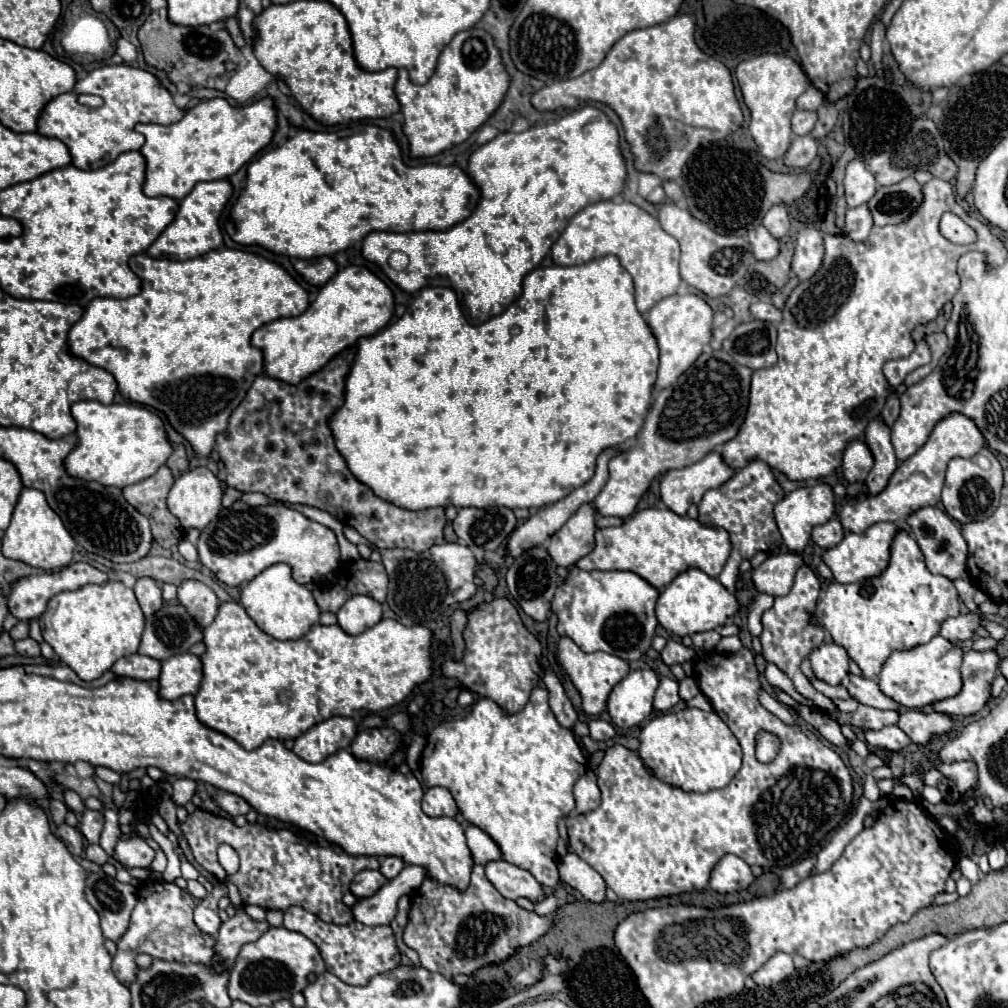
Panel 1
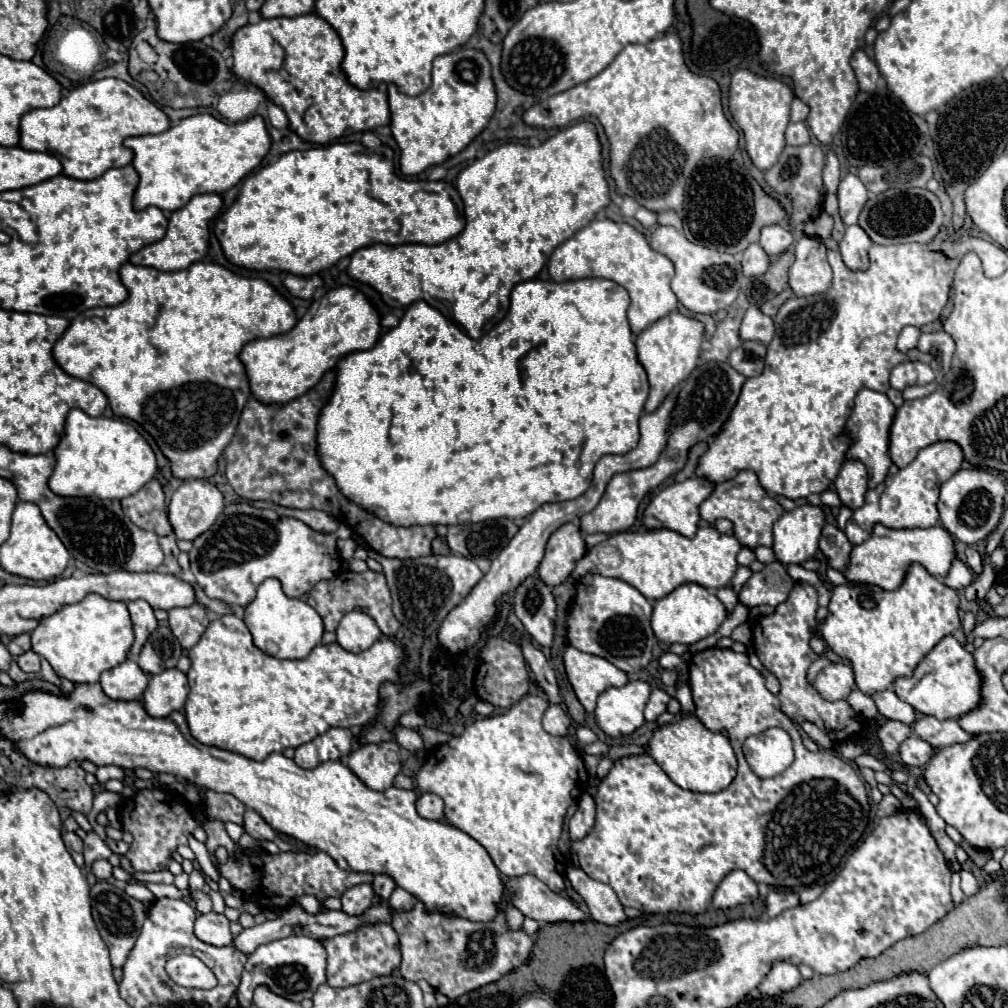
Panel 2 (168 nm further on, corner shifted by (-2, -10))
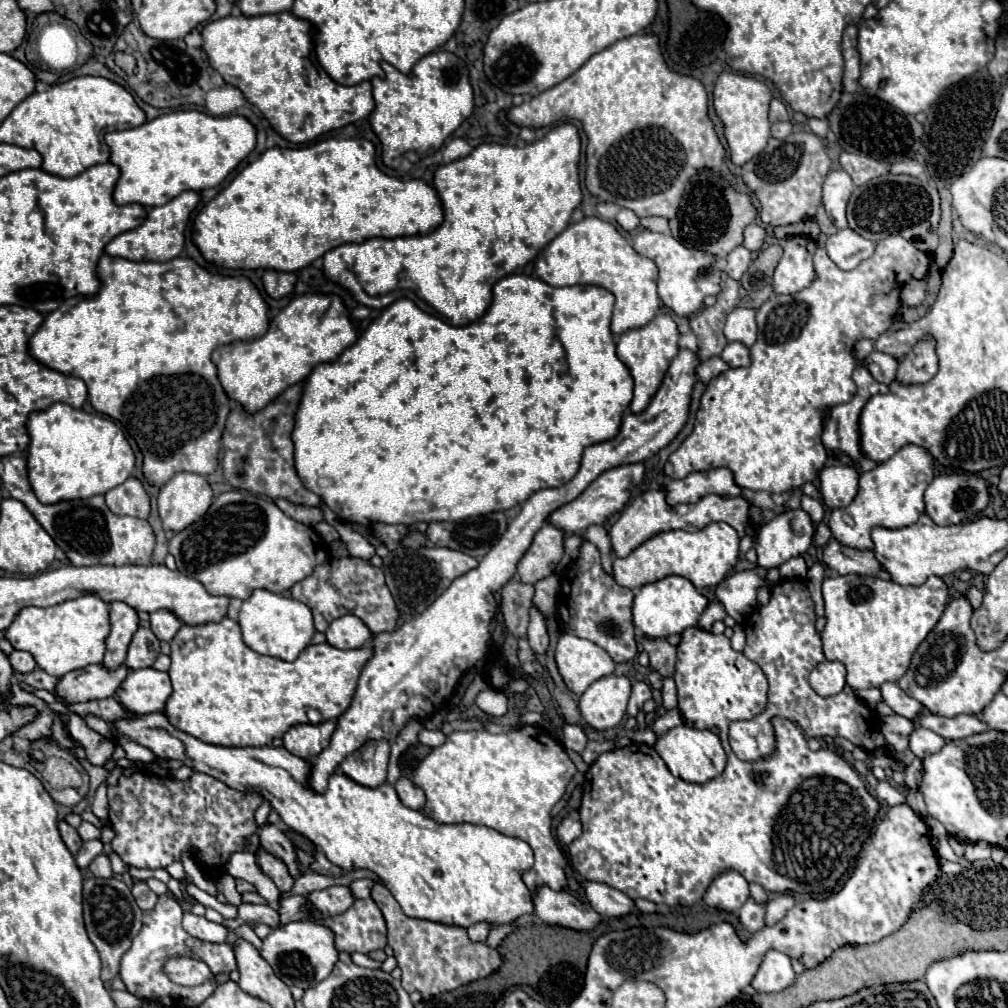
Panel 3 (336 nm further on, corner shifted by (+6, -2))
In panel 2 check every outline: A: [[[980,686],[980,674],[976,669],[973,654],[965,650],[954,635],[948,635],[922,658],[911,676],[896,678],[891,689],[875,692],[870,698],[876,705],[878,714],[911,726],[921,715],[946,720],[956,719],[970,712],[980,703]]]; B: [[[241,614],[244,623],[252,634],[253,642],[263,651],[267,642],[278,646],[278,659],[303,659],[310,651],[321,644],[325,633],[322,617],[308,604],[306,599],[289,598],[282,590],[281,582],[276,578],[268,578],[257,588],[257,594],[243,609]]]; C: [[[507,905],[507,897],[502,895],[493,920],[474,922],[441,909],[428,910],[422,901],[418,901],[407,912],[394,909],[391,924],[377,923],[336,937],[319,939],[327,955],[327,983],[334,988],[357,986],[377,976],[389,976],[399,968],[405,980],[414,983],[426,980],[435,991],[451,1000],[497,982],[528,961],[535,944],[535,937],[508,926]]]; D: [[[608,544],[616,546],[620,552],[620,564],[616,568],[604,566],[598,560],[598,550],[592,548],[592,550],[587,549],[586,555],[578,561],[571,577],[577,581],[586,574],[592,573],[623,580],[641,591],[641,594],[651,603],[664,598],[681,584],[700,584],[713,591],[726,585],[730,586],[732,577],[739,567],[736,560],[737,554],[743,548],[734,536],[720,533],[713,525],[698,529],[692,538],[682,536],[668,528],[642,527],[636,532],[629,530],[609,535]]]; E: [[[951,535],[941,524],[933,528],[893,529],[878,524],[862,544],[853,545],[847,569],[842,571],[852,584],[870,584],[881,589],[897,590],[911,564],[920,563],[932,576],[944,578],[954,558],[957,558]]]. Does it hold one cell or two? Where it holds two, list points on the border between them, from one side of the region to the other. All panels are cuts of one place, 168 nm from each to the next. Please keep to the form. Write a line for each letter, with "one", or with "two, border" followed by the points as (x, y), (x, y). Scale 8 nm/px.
A: two, border (891, 688), (905, 701), (918, 715)
B: one
C: two, border (391, 924), (399, 943), (399, 967)
D: one
E: one

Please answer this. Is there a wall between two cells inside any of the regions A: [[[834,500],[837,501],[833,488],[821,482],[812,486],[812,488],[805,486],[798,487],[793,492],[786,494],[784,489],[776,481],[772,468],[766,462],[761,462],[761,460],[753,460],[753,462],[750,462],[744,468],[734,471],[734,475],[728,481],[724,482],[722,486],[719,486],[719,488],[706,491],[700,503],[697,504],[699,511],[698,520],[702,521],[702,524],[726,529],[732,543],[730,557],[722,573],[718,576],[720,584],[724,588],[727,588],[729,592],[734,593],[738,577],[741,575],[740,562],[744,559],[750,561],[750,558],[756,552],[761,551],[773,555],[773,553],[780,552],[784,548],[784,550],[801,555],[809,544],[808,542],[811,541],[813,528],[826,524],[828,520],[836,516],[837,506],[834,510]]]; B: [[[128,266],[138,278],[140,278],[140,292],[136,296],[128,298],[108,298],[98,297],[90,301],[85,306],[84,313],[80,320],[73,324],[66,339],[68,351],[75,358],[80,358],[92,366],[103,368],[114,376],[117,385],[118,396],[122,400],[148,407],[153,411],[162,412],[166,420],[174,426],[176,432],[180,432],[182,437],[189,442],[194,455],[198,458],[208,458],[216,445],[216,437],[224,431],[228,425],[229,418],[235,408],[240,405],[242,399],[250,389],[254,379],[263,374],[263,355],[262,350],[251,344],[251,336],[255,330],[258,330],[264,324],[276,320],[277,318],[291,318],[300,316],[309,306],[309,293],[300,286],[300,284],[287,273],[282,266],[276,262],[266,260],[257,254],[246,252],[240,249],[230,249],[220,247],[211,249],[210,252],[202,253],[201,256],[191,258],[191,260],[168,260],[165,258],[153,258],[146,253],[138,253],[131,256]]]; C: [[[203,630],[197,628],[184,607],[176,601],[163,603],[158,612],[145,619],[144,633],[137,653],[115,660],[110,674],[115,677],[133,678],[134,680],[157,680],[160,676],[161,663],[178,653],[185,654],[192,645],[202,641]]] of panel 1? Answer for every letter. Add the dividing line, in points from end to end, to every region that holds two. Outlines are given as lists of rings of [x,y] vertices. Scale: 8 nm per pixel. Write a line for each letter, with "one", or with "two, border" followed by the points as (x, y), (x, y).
A: two, border (786, 494), (773, 506), (773, 516), (781, 537), (782, 547)
B: one
C: two, border (136, 653), (149, 655), (161, 662)

